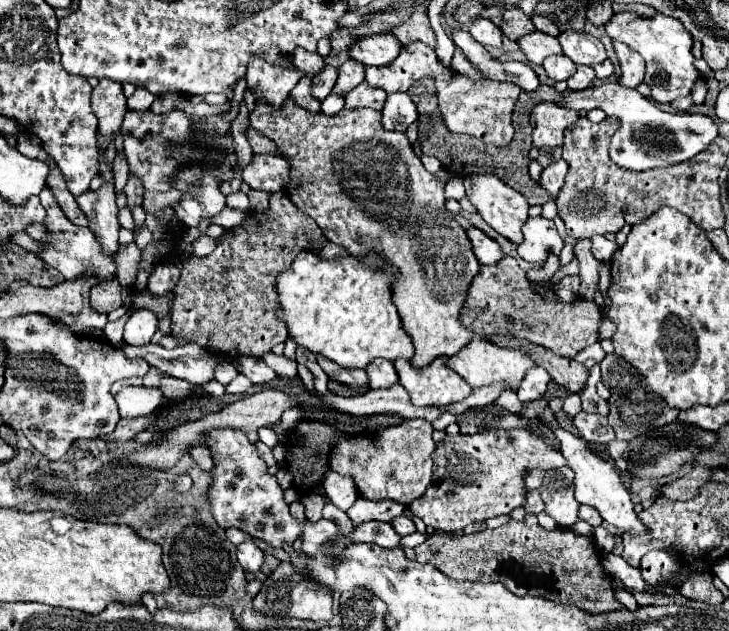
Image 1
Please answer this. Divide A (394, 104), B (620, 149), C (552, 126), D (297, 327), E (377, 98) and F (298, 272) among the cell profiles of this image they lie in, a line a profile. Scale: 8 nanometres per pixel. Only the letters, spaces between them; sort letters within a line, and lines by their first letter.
A
B
C
D F
E

